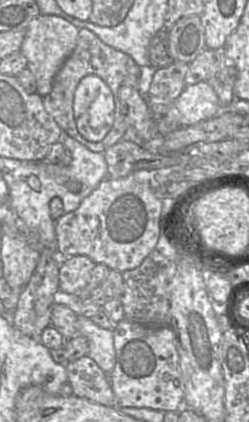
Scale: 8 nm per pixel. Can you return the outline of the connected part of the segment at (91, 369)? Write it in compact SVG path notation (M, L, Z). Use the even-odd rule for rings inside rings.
M89 356L69 362L66 366L73 395L108 406L116 406L109 376Z

